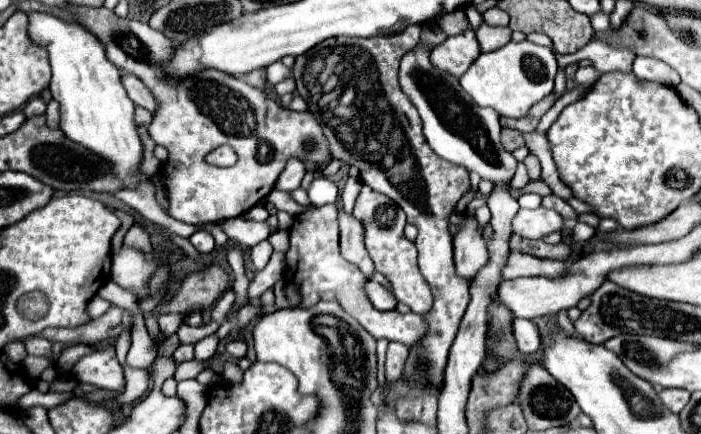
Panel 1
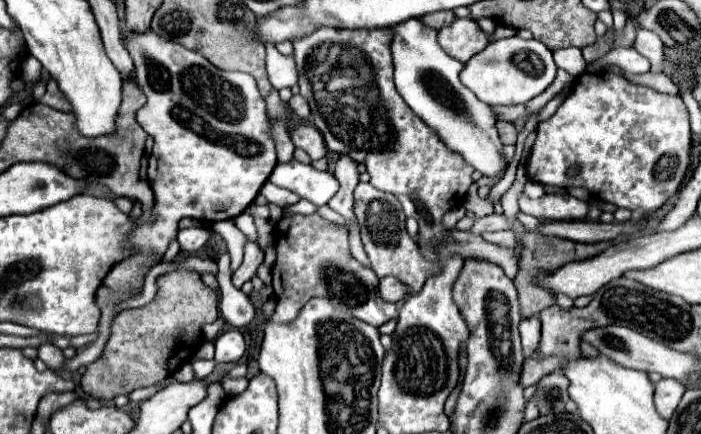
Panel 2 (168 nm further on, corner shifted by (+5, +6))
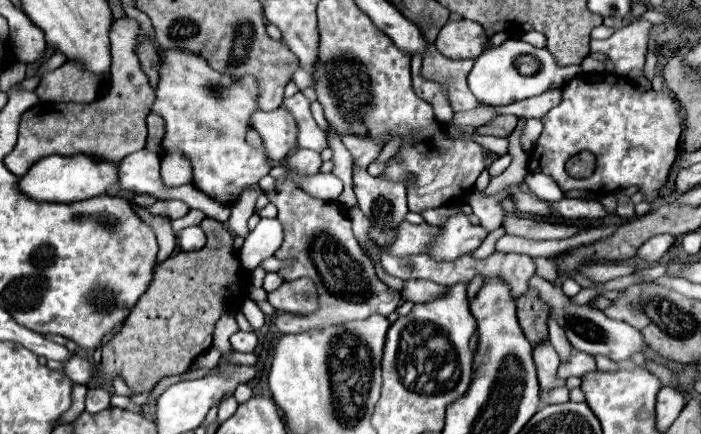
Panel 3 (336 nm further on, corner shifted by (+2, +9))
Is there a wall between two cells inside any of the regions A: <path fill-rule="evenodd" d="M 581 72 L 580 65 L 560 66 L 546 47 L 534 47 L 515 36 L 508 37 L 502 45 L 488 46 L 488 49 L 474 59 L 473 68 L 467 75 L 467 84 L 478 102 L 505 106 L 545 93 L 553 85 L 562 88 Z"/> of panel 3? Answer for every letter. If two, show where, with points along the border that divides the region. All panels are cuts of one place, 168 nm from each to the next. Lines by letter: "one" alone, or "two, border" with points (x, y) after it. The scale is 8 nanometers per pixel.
A: one

